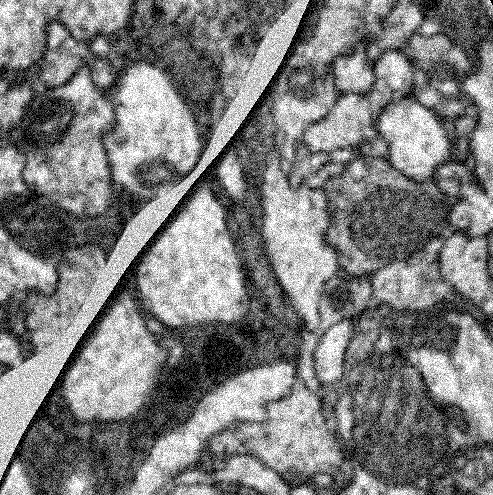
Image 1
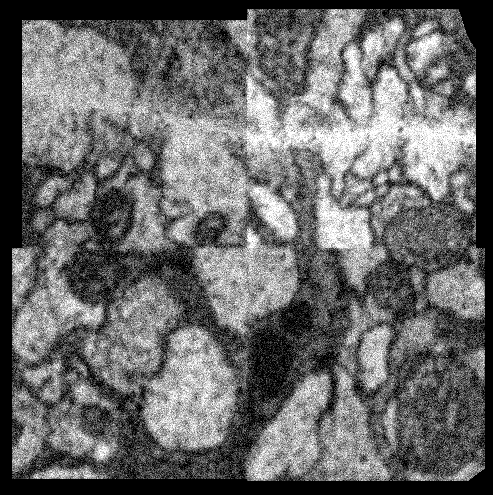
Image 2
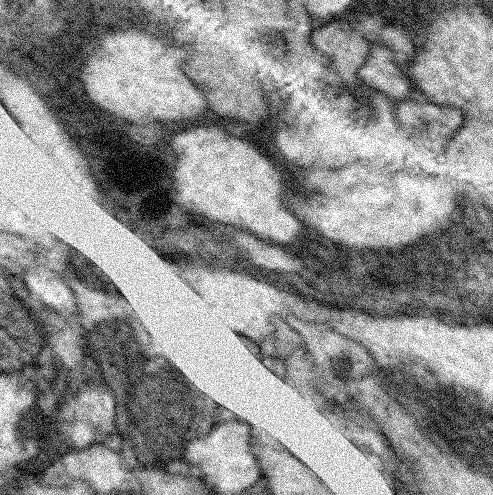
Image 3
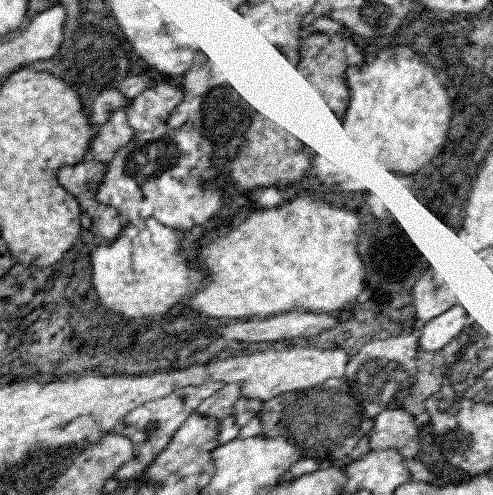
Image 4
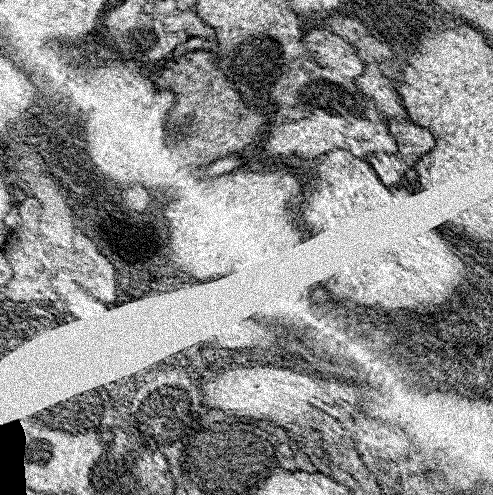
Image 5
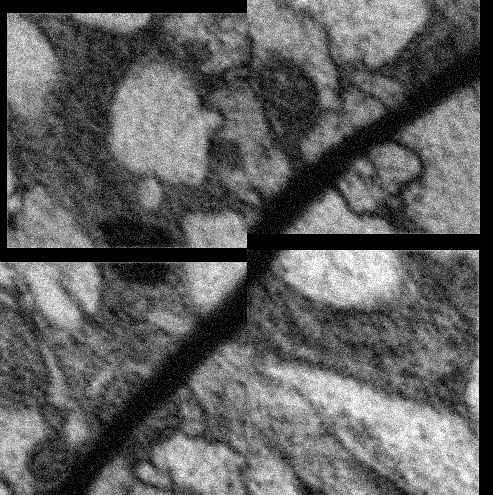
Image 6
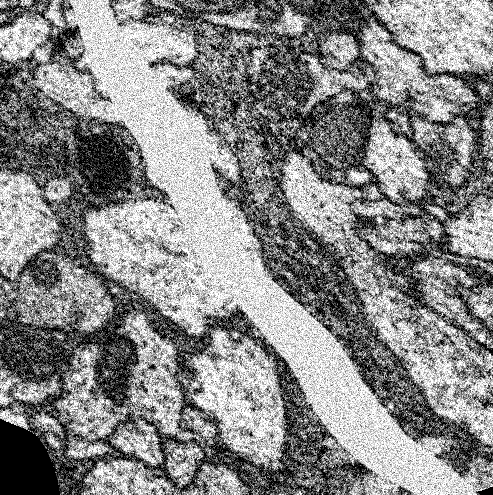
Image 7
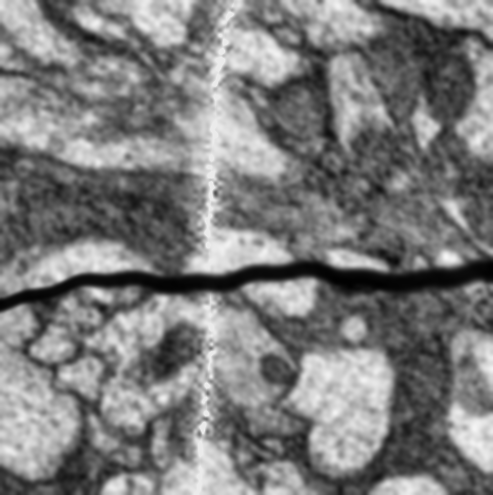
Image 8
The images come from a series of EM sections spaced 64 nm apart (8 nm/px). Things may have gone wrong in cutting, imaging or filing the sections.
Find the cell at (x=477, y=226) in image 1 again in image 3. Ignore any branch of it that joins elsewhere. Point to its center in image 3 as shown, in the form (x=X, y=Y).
(x=182, y=494)

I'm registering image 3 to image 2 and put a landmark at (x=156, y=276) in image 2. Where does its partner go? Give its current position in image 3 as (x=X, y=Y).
(x=256, y=115)

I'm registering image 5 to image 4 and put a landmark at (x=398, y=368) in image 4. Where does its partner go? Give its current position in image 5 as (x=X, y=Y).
(x=149, y=399)

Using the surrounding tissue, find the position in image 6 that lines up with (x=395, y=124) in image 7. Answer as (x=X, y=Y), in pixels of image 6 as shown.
(x=157, y=471)

